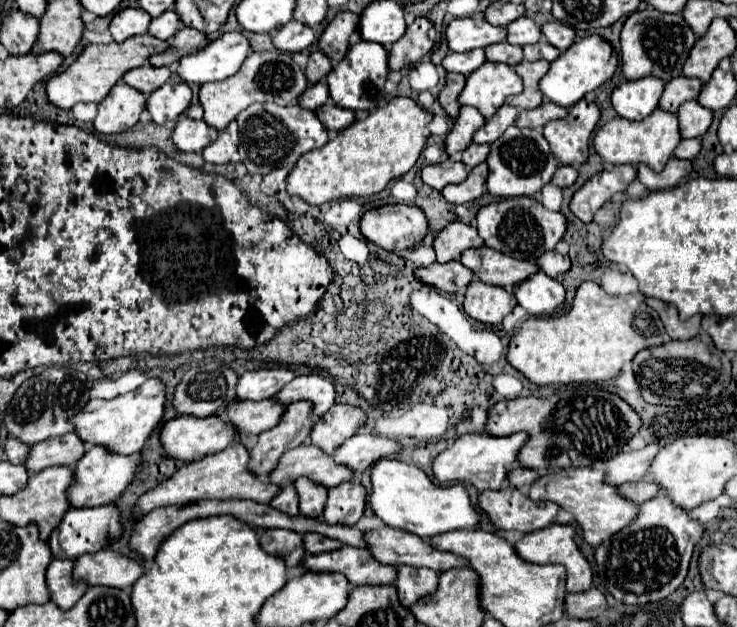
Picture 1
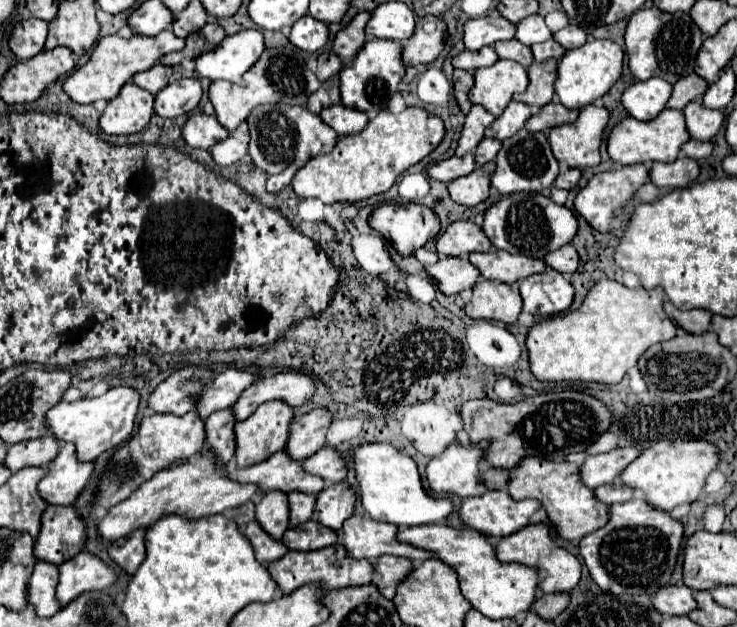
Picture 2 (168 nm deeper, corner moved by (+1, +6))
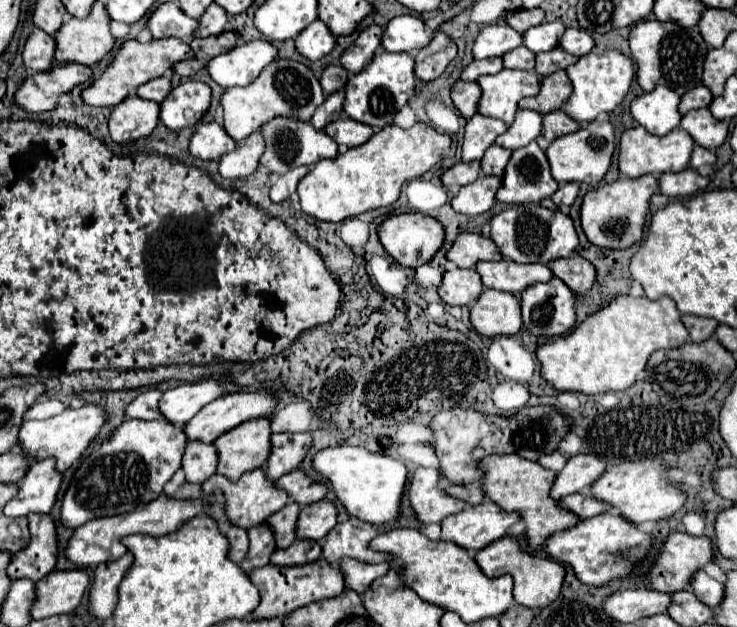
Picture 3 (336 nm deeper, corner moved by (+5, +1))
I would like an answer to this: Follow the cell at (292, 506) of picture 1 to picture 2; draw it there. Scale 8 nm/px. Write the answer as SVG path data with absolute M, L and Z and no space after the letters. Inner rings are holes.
M279 492L265 494L263 500L255 506L255 520L267 534L271 534L275 540L281 540L283 532L289 526L287 496Z

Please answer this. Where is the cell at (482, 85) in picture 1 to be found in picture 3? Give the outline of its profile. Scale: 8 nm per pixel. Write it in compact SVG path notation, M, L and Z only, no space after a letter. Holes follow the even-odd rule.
M503 69L495 75L479 77L477 83L481 87L477 111L501 119L505 125L513 123L519 99L531 97L539 91L539 75L533 71Z

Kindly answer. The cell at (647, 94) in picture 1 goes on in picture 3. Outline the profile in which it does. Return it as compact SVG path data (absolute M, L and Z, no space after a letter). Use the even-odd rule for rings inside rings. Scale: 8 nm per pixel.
M659 85L631 101L631 117L649 133L661 137L681 121L681 115L677 113L679 99L681 97L675 91Z

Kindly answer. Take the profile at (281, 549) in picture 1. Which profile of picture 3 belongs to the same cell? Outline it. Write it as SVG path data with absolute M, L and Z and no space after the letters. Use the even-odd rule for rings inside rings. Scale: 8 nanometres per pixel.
M231 527L227 531L227 539L231 543L231 551L229 551L229 557L235 561L235 563L241 563L249 551L249 539L247 539L247 533L243 527Z

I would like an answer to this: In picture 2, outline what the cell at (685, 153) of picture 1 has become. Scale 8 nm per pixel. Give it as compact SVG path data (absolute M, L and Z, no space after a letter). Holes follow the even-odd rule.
M689 140L685 146L683 146L683 154L693 158L693 160L701 160L701 158L707 158L713 150L713 144L711 142L699 142L699 140Z

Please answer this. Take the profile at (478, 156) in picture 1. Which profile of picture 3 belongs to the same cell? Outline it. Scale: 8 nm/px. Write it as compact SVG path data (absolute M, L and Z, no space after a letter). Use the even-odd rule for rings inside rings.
M493 145L485 151L483 159L481 159L481 171L485 175L503 175L505 171L505 165L507 165L507 159L511 157L511 151L509 149L503 149L499 145Z

